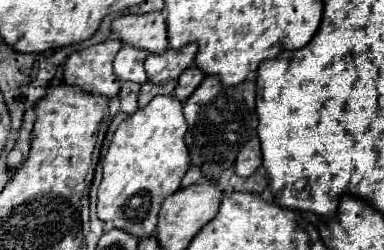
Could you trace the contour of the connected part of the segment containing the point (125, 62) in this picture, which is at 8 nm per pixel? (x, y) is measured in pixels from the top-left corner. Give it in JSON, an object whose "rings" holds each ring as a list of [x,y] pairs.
{"rings":[[[124,45],[114,59],[114,75],[120,79],[120,83],[124,81],[144,83],[146,81],[146,71],[142,65],[144,59],[146,59],[146,53],[142,49]]]}

